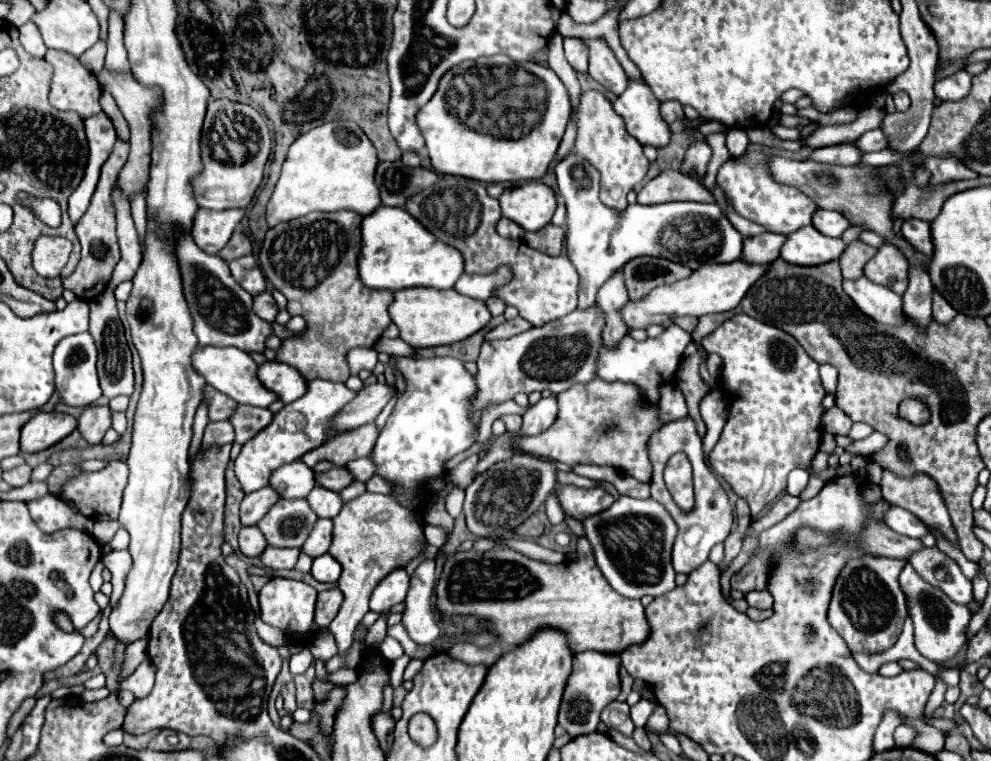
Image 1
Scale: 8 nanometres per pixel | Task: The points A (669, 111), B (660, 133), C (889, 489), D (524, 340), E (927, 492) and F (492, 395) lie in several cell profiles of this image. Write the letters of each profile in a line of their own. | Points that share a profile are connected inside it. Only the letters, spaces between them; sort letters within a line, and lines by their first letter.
A
B
C E
D F

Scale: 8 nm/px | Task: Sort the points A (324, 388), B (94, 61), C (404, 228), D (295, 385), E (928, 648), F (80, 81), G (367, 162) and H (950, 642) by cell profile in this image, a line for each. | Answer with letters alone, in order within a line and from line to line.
A
B
C
D
E H
F
G

